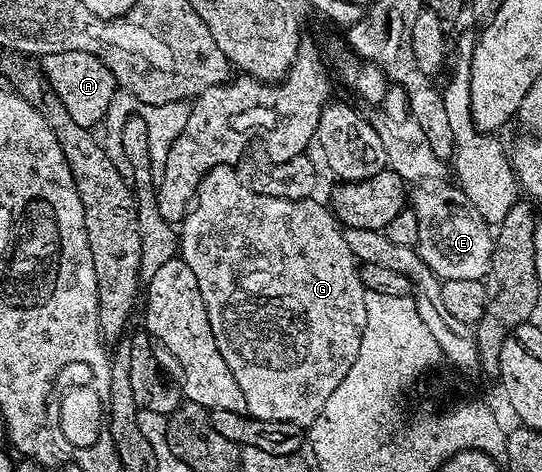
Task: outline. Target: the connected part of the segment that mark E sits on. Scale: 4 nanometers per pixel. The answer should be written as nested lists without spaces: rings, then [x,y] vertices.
[[[424,184],[415,187],[411,193],[410,206],[417,218],[415,248],[418,249],[418,256],[441,281],[483,281],[491,268],[491,256],[494,253],[491,225],[460,187],[444,185],[446,184]]]

